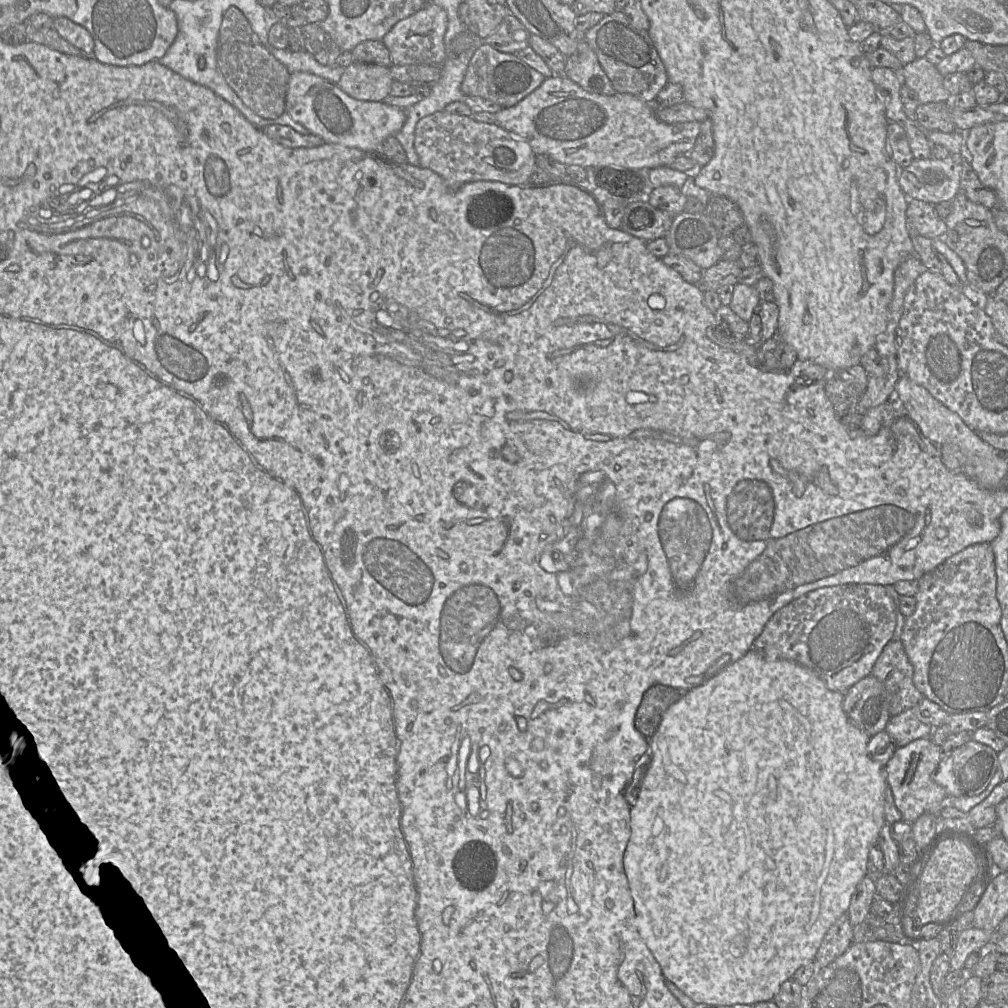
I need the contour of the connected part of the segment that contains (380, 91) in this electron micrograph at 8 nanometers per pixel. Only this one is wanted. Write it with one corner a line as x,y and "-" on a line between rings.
353,62
344,68
338,87
350,97
364,101
383,101
393,82
389,67

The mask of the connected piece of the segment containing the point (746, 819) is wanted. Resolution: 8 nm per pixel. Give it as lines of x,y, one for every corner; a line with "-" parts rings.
750,649
741,659
726,666
703,684
686,691
664,713
659,727
650,740
651,759
640,781
633,781
625,794
625,802
630,806
630,837
624,853
624,869
635,904
635,918
638,933
659,963
664,977
675,984
695,1003
712,1005
756,1004
772,1000
780,985
792,978
795,971
814,960
822,939
831,925
847,913
851,897
860,880
866,876
866,865
870,847
878,843
878,837
885,821
884,794
888,785
885,767
875,762
867,753
869,736
854,726
842,708
844,693
835,692
811,670
787,660
769,660
759,652

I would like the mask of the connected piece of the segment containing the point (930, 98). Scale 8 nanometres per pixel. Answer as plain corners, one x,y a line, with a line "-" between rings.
925,57
916,58
900,71
903,83
912,89
920,103
947,102
953,96
944,88
943,78
936,66

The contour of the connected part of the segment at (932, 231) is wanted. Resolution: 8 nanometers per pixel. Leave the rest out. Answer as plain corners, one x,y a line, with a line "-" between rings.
909,199
906,217
910,226
929,239
939,239
947,230
945,220
937,215
934,205
922,200

